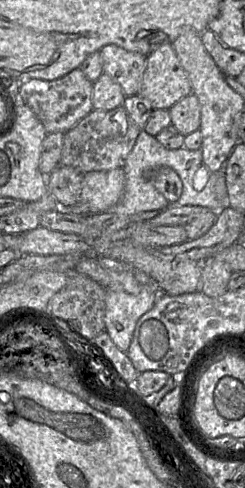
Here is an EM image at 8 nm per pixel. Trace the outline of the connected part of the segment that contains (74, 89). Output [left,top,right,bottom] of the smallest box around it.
[18,68,93,134]

